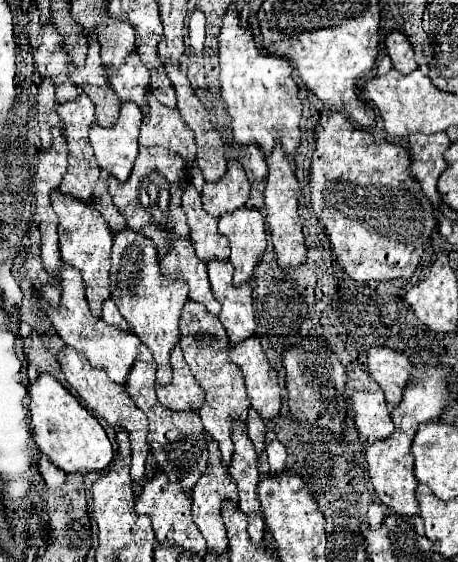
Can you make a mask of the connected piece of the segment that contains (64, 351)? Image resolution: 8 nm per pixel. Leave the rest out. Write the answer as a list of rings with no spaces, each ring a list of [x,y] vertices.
[[[64,346],[60,348],[58,352],[58,362],[62,366],[62,372],[68,380],[68,384],[76,390],[76,394],[80,396],[80,400],[96,414],[96,416],[102,416],[110,426],[124,426],[130,434],[130,448],[132,448],[132,466],[130,466],[130,474],[132,474],[132,480],[134,484],[142,482],[144,480],[144,462],[146,462],[146,456],[148,456],[148,442],[146,442],[146,434],[148,434],[148,422],[146,422],[146,414],[142,414],[134,400],[130,398],[130,394],[126,392],[124,386],[120,384],[114,384],[106,372],[102,372],[100,368],[94,368],[90,366],[90,362],[86,360],[86,356],[82,356],[80,352],[76,352],[74,348],[70,346]]]

